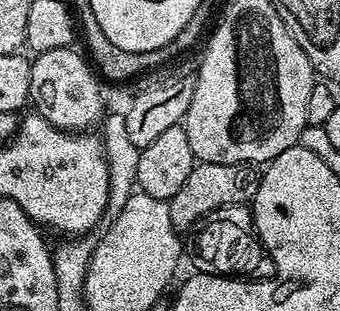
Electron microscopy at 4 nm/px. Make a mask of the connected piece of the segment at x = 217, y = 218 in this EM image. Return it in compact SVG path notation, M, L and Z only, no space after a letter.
M249 206L221 207L219 211L212 212L203 222L197 224L193 235L194 244L191 247L189 244L188 259L190 255L195 272L203 275L254 277L265 263L267 266L266 248L262 246L262 240L254 230L254 217Z

